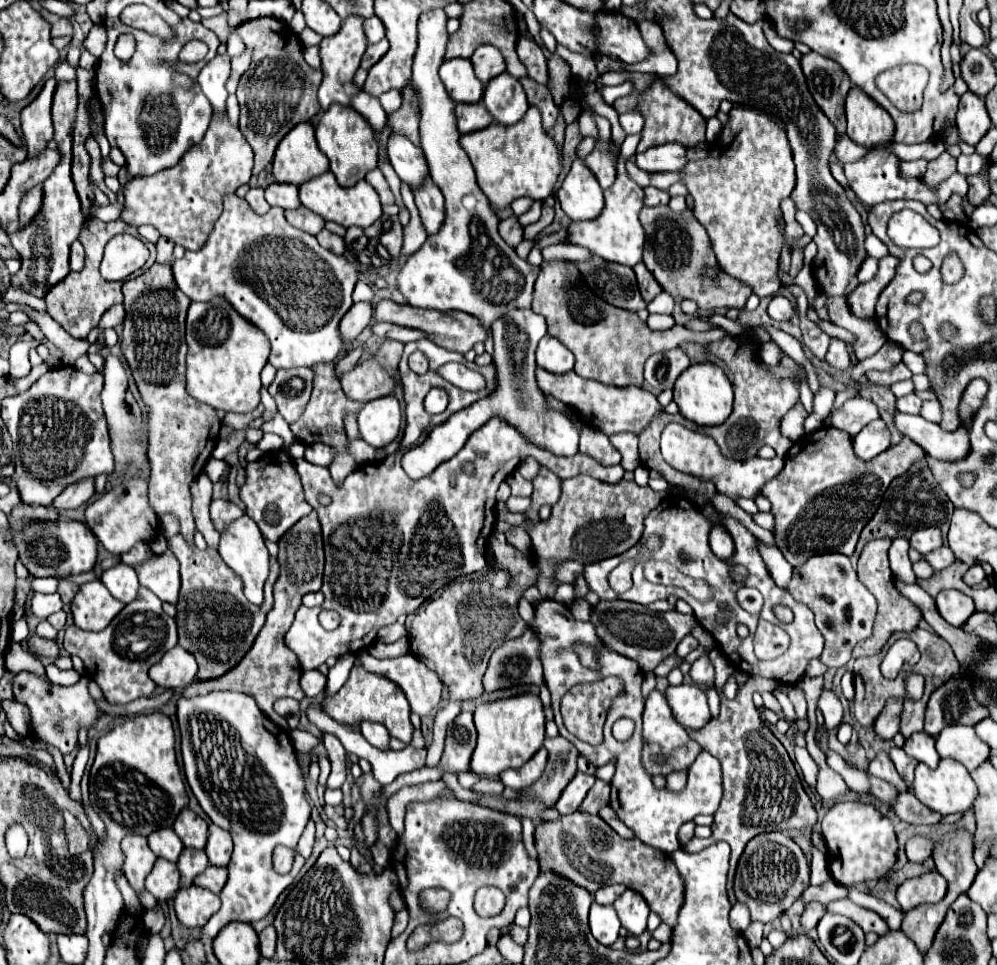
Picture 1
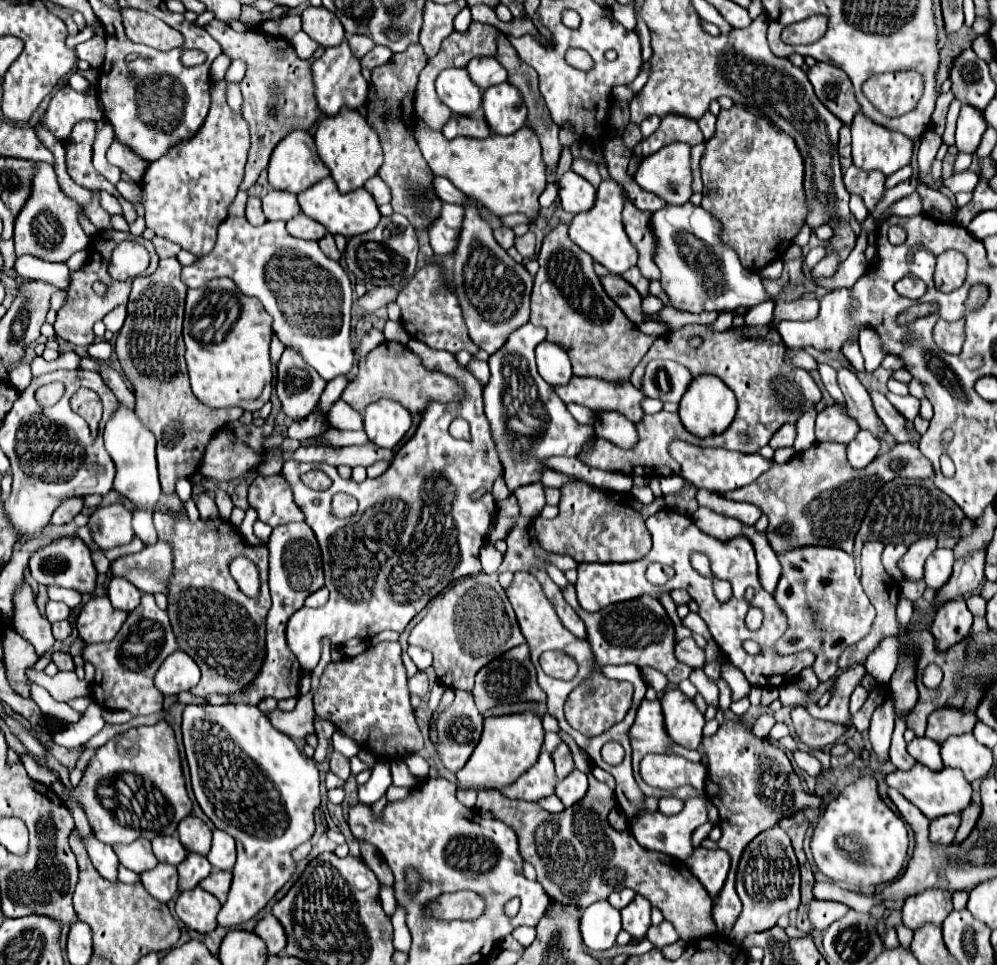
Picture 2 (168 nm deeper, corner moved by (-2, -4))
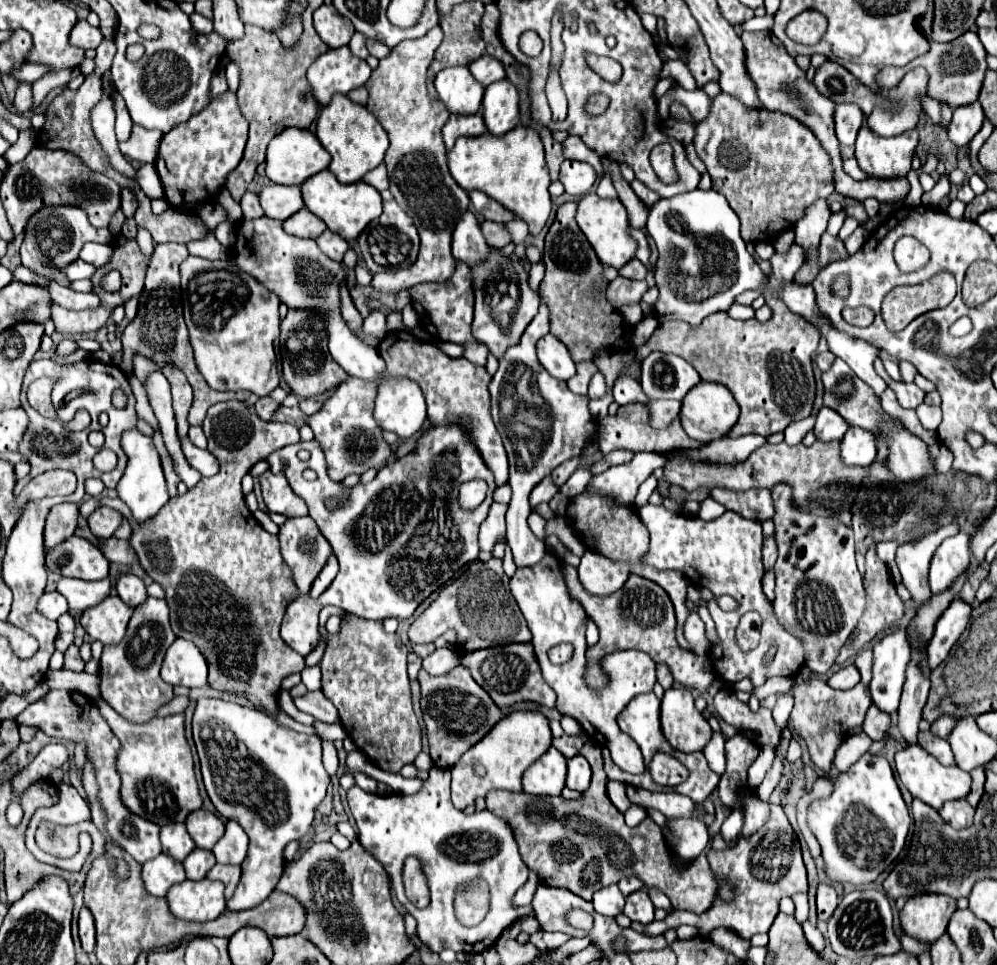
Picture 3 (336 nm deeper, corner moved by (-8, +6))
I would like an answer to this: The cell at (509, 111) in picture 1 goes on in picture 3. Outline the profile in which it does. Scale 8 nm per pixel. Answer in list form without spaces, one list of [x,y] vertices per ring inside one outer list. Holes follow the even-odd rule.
[[[509,79],[495,81],[485,89],[483,117],[493,135],[503,135],[519,125],[519,93]]]

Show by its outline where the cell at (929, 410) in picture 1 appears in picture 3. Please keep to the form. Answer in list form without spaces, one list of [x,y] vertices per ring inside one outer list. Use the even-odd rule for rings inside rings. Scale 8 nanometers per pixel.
[[[921,403],[917,407],[917,417],[921,421],[921,425],[925,429],[937,429],[939,423],[941,423],[941,407],[933,407],[933,405],[927,405],[927,403]]]

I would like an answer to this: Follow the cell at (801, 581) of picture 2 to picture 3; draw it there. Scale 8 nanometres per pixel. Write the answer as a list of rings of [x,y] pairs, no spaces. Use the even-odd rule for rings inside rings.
[[[777,485],[773,491],[775,503],[775,537],[779,557],[775,563],[775,615],[779,623],[805,645],[805,665],[813,673],[827,673],[835,665],[839,649],[857,627],[867,591],[855,563],[853,531],[831,521],[831,517],[811,517],[791,509],[789,485]]]

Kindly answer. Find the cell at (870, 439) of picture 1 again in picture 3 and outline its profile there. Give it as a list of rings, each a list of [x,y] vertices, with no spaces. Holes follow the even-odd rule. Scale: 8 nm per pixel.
[[[849,427],[849,431],[841,439],[841,457],[847,465],[871,465],[877,457],[875,435],[861,427]]]

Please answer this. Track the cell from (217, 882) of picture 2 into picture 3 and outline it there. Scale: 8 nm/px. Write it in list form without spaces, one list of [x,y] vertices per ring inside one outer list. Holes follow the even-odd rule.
[[[213,865],[213,869],[209,869],[207,877],[209,879],[217,879],[221,883],[225,883],[225,897],[231,897],[237,883],[239,883],[239,875],[241,875],[241,867],[239,865]]]

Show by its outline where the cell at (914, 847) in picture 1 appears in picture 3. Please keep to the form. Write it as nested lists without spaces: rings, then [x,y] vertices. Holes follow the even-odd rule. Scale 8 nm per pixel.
[[[965,799],[948,801],[938,812],[943,821],[947,821],[955,829],[964,829],[971,825],[971,813]]]

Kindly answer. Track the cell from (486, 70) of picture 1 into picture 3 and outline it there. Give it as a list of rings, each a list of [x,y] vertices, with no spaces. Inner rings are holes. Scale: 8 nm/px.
[[[481,55],[479,59],[475,59],[473,63],[469,63],[469,71],[473,73],[473,77],[483,85],[491,85],[499,79],[505,77],[505,67],[499,59],[491,57],[491,55]]]

